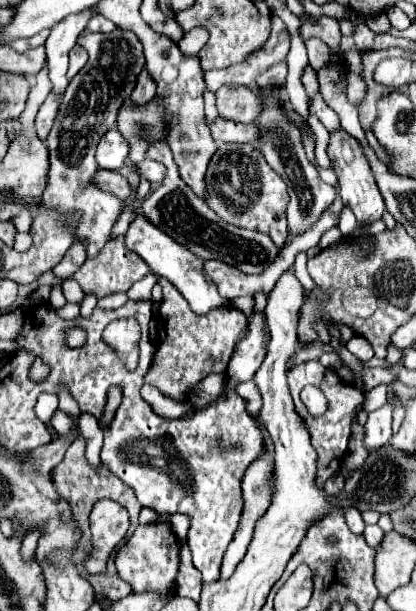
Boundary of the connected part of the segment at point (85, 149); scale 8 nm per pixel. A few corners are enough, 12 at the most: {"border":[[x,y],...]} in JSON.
{"border":[[78,35],[88,63],[48,135],[42,197],[82,209],[76,237],[96,257],[122,201],[96,189],[94,159],[146,59],[136,35]]}

